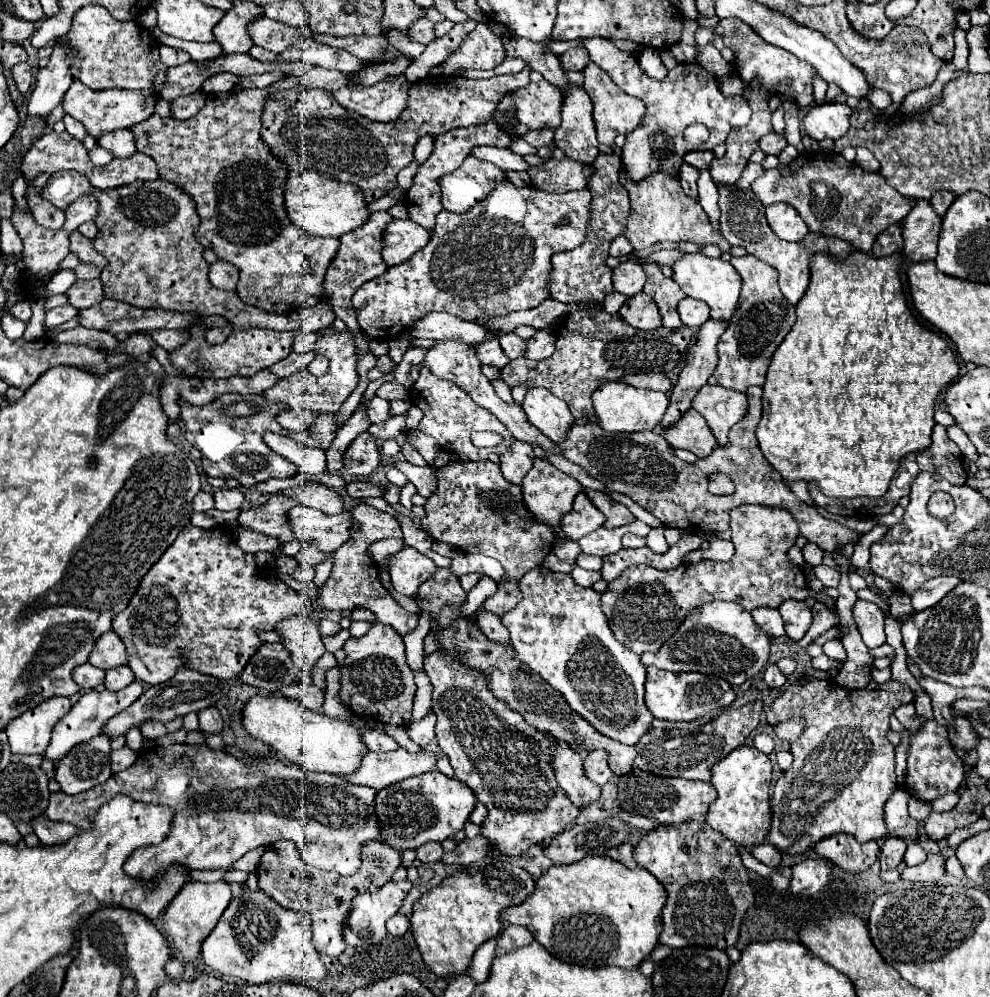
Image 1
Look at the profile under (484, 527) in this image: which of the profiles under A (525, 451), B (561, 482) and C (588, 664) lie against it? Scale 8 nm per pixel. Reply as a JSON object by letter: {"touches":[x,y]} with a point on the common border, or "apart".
{"A":{"touches":[505,477]},"B":{"touches":[533,518]},"C":{"touches":[520,601]}}

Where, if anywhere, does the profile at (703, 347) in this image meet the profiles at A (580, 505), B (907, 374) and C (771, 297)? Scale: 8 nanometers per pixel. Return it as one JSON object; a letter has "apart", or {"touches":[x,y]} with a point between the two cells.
{"A":"apart","B":"apart","C":{"touches":[716,349]}}

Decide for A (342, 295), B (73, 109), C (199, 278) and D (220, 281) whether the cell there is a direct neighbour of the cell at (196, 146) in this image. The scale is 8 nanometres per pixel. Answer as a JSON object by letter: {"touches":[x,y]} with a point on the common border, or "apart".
{"A":{"touches":[327,267]},"B":{"touches":[143,120]},"C":{"touches":[194,208]},"D":{"touches":[235,267]}}

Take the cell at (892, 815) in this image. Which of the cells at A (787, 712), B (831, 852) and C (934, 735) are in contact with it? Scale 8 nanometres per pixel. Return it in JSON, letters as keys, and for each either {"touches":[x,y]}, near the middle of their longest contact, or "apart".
{"A":{"touches":[883,808]},"B":"apart","C":{"touches":[906,791]}}

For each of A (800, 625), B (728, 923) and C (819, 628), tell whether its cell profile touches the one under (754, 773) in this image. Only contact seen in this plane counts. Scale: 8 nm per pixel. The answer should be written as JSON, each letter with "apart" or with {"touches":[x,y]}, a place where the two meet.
{"A":"apart","B":{"touches":[721,834]},"C":"apart"}

